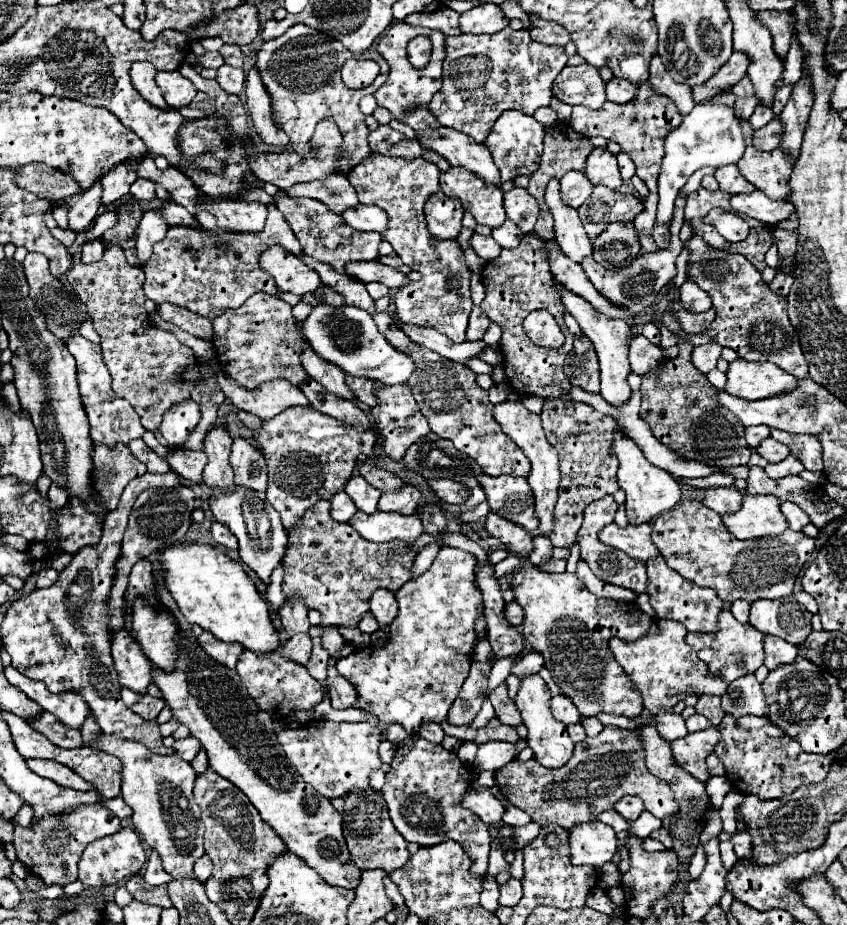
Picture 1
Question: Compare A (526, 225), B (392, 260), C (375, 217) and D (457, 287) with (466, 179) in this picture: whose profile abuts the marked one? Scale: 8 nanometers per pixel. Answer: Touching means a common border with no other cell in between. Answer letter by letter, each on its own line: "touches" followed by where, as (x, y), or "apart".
A: touches (503, 206)
B: apart
C: apart
D: touches (438, 180)

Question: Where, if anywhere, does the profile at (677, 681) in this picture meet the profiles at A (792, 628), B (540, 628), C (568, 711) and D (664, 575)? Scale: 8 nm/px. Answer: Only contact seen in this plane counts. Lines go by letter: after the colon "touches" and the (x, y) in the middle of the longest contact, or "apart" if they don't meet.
A: apart
B: touches (621, 666)
C: apart
D: touches (674, 621)

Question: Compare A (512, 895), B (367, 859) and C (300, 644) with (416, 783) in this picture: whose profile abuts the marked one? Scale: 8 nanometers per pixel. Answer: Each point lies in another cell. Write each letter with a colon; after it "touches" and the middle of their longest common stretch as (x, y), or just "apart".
A: apart
B: touches (391, 819)
C: apart

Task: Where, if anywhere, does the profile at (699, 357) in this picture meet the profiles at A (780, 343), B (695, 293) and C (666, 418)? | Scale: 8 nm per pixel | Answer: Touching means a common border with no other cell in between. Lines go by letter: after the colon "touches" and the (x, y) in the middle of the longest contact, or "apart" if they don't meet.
A: touches (708, 343)
B: apart
C: touches (695, 365)

